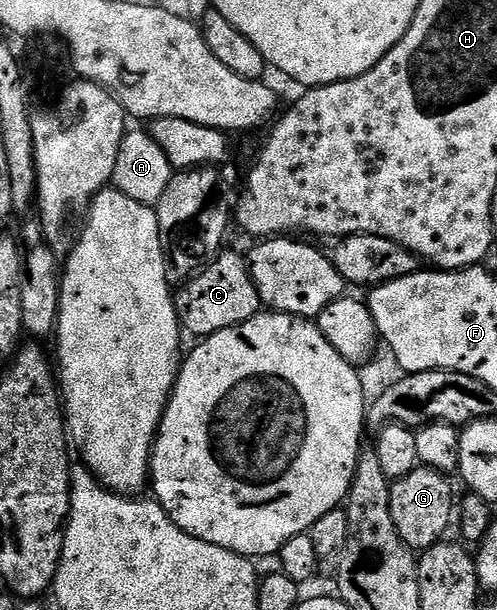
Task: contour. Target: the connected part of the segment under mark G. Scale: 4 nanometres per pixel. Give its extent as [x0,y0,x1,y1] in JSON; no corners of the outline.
[389,467,455,551]

